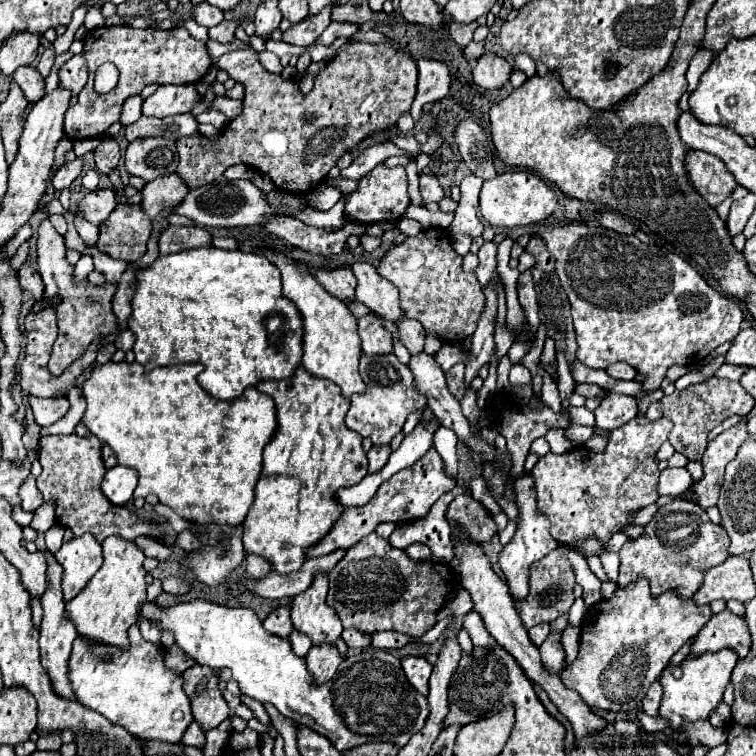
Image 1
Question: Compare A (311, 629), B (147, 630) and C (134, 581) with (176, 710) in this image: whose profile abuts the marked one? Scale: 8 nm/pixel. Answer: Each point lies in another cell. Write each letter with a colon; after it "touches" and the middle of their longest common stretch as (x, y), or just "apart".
A: apart
B: touches (145, 639)
C: touches (110, 643)

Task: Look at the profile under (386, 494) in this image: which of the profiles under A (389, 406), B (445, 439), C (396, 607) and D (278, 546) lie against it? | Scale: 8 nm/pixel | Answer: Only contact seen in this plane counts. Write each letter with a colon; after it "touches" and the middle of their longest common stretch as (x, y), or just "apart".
A: apart
B: touches (443, 462)
C: touches (360, 539)
D: touches (326, 532)

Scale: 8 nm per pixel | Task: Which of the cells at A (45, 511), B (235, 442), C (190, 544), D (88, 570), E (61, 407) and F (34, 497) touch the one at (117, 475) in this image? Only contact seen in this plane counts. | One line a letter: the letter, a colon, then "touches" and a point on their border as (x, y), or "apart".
A: apart
B: touches (134, 471)
C: apart
D: apart
E: apart
F: apart

